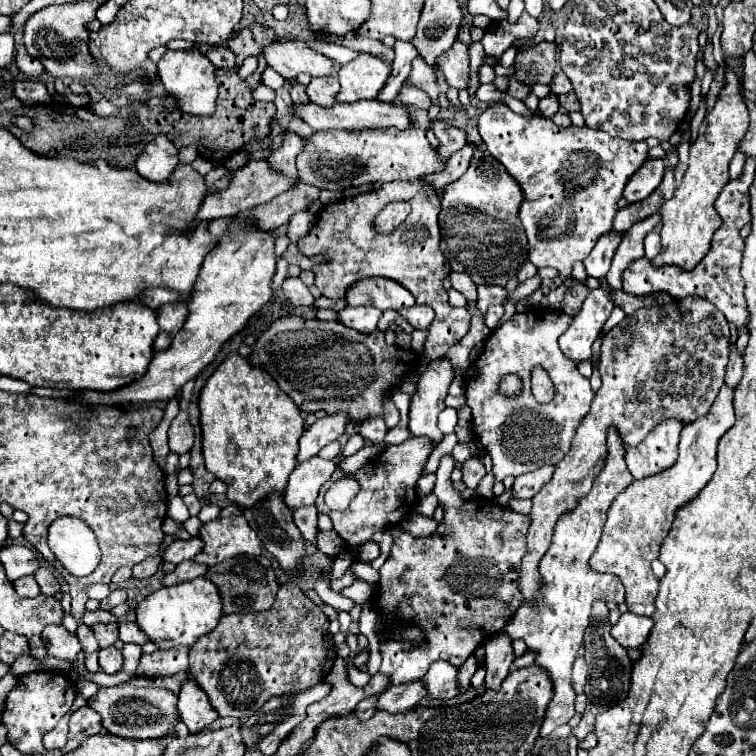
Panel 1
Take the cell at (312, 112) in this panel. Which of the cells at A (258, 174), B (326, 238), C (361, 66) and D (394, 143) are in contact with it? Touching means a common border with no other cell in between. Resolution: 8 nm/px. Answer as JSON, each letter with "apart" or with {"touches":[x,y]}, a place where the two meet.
{"A":"apart","B":"apart","C":{"touches":[355,101]},"D":{"touches":[363,129]}}

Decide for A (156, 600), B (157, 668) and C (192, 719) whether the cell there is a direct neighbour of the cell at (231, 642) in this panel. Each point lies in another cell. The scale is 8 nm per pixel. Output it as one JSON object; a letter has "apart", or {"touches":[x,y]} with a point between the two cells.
{"A":{"touches":[208,632]},"B":{"touches":[188,659]},"C":{"touches":[207,696]}}

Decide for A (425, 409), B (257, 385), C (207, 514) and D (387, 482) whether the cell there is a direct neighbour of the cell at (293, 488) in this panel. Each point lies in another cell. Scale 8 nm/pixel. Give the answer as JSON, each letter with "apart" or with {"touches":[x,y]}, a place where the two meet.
{"A":"apart","B":{"touches":[288,478]},"C":"apart","D":{"touches":[323,484]}}

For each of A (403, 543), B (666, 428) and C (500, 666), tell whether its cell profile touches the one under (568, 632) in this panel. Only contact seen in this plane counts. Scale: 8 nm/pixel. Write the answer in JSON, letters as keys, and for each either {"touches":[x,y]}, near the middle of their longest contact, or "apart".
{"A":{"touches":[512,616]},"B":{"touches":[627,465]},"C":{"touches":[508,635]}}

